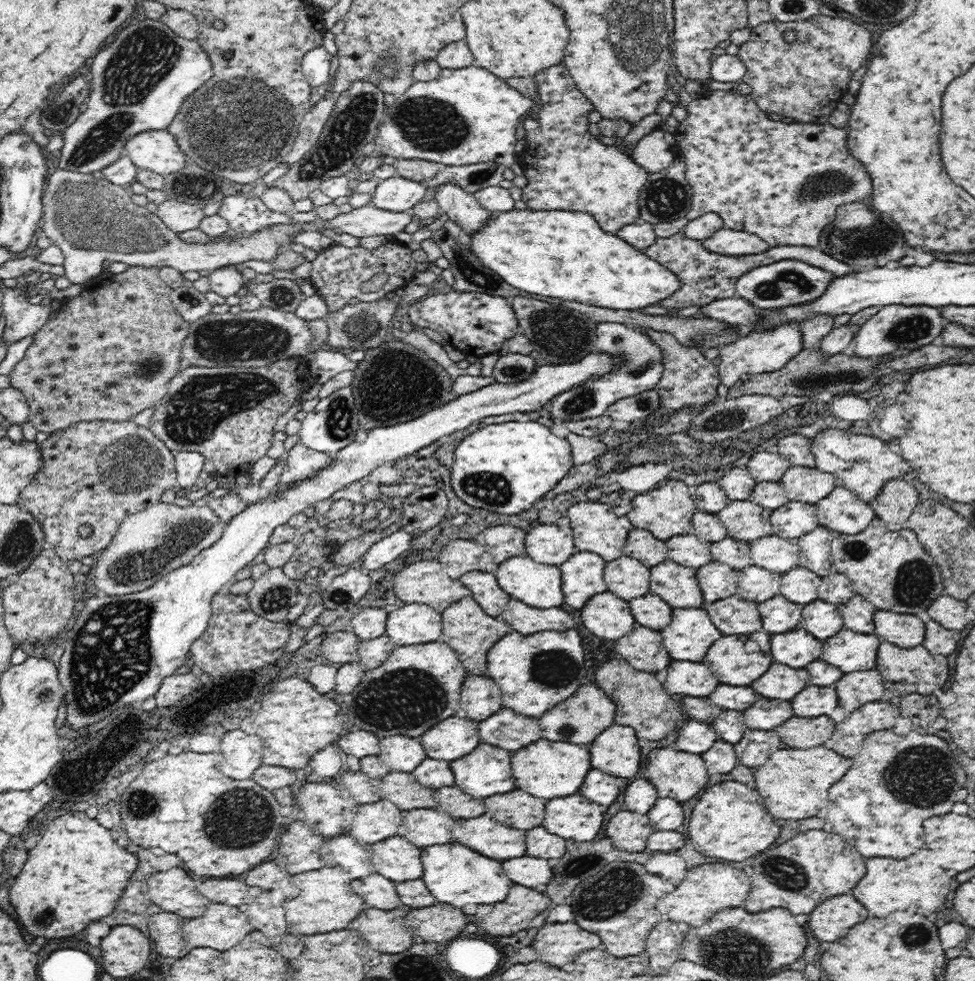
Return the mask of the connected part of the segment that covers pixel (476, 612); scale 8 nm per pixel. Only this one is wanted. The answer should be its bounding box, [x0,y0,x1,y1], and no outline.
[437,596,513,676]

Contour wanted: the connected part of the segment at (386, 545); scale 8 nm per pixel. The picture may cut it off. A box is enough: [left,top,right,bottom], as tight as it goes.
[358,529,413,572]

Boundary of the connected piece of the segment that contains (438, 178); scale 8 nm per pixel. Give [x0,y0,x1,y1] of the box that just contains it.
[424,162,504,195]

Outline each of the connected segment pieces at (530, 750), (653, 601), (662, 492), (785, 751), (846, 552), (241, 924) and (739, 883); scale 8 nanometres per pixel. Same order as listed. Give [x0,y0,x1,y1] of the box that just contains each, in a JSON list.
[[512,740,590,798],[629,593,673,629],[627,479,697,542],[754,745,851,820],[830,516,944,614],[182,903,253,952],[657,864,750,927]]

